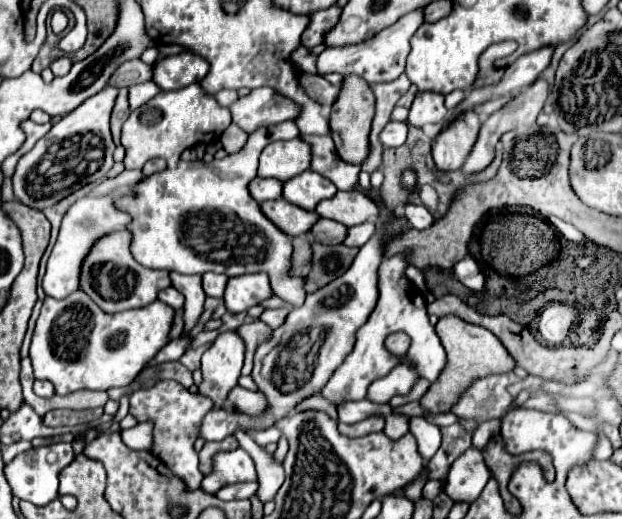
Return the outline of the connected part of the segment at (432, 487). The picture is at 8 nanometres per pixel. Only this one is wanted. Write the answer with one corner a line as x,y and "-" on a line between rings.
429,480
425,484
425,488
423,488
423,498
435,500
441,494
441,490
443,490
443,482
441,480

